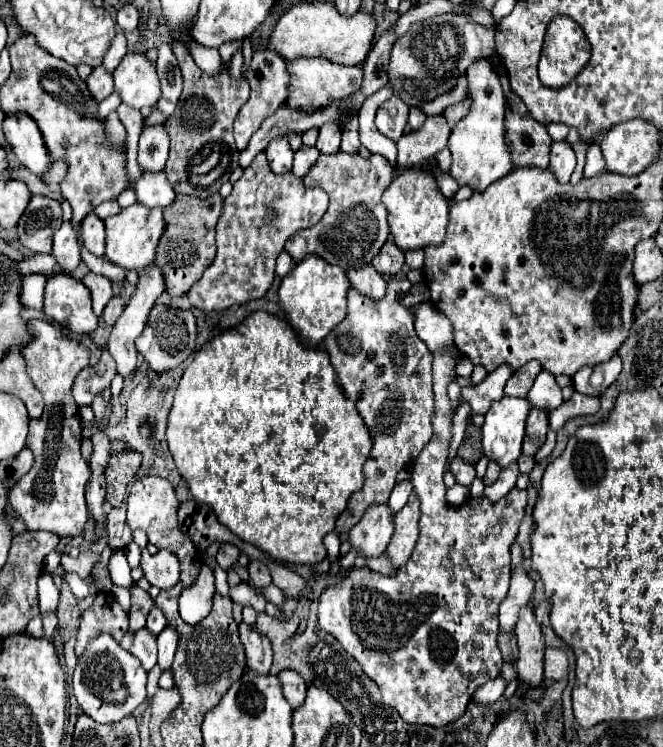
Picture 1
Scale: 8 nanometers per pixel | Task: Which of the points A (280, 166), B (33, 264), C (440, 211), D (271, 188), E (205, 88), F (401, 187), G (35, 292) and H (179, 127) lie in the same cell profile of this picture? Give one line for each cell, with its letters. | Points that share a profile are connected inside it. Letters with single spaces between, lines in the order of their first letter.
A
B
C F
D
E H
G

